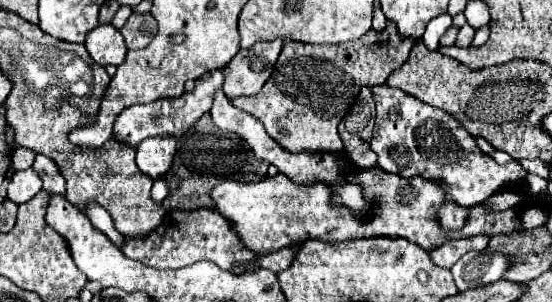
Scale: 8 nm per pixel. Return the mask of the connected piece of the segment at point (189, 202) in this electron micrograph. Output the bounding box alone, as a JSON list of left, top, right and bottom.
[163,113,267,209]

